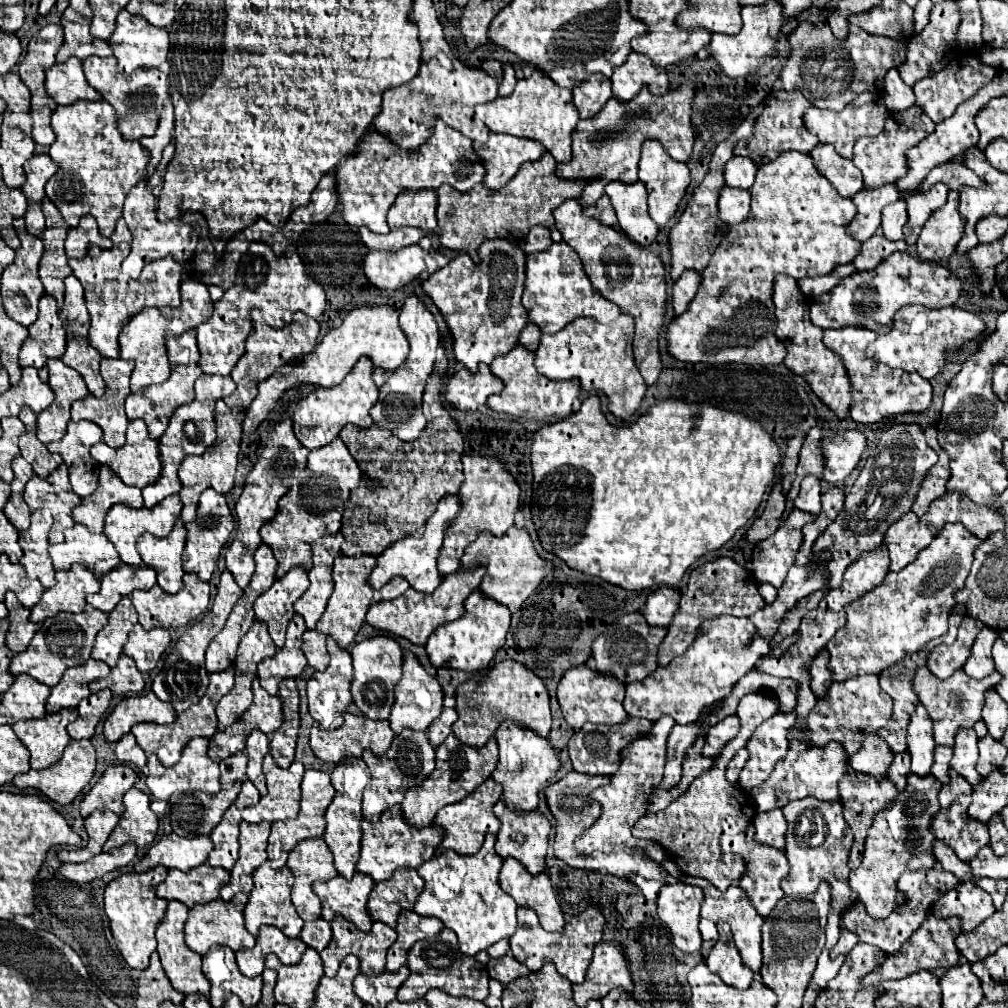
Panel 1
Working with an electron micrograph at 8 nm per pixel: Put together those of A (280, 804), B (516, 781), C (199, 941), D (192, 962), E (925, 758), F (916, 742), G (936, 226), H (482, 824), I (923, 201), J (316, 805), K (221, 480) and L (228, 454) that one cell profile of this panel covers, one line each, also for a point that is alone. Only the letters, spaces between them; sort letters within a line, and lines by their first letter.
A
B
C
D
E F
G
H
I
J
K L

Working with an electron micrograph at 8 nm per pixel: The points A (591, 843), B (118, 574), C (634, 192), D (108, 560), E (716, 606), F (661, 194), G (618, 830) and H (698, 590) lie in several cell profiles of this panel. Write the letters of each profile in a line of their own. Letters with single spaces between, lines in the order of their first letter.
A G
B
C
D
E H
F

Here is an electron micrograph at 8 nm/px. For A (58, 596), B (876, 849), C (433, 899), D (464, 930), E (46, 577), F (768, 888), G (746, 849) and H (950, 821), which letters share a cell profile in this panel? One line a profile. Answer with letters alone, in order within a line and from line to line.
A
B
C D
E
F G
H

